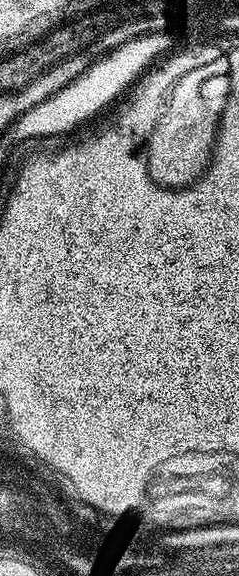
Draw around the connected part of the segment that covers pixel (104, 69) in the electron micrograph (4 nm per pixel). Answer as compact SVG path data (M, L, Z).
M150 34L131 40L108 52L65 89L40 102L38 106L31 107L17 118L20 122L20 144L29 143L36 138L48 138L72 131L78 124L84 123L102 111L119 95L120 98L155 63L156 56L161 57L174 47L173 37L166 34Z

